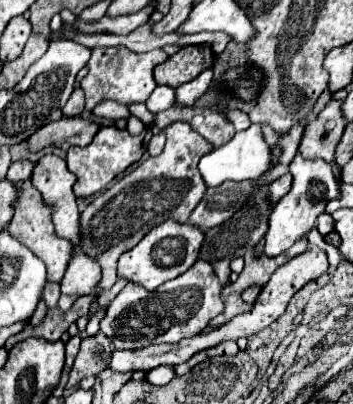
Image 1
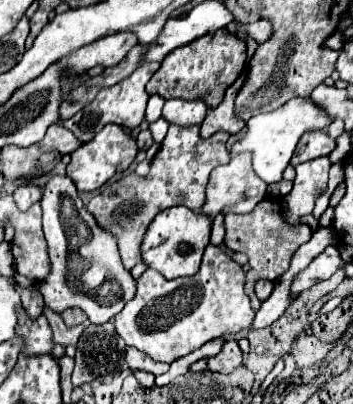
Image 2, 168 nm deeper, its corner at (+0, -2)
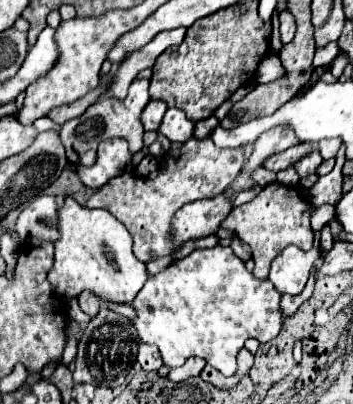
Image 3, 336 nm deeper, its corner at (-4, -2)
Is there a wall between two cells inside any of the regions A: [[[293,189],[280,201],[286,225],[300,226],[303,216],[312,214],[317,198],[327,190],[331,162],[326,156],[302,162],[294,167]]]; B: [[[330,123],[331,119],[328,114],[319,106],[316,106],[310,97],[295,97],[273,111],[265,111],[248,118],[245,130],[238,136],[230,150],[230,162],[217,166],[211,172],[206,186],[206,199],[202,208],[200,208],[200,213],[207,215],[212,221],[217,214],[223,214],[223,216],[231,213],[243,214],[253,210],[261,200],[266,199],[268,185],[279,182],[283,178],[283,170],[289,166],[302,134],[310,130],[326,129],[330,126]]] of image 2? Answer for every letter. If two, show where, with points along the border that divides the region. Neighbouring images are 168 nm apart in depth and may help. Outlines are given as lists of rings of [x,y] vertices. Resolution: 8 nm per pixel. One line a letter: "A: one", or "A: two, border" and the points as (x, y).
A: one
B: two, border (231, 156), (247, 152), (251, 157), (253, 170), (268, 184)

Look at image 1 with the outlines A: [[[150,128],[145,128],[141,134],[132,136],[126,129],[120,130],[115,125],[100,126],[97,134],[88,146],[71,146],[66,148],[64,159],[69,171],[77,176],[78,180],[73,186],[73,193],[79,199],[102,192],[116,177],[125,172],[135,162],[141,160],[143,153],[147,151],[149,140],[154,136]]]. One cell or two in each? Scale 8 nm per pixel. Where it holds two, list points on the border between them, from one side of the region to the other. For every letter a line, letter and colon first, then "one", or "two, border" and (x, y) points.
A: one

